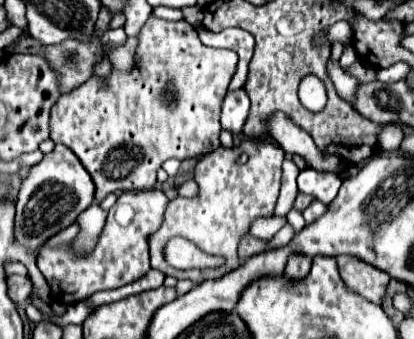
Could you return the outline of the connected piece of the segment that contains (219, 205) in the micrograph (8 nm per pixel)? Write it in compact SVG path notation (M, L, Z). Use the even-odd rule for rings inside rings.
M254 138L254 140L242 140L236 148L218 148L210 154L206 154L194 168L194 180L200 186L200 192L196 198L174 198L168 202L164 224L156 234L150 238L150 260L152 268L164 272L166 276L174 278L190 278L194 282L206 280L206 278L220 278L226 272L238 268L238 254L236 246L238 240L248 232L248 226L258 216L272 216L274 204L280 190L280 166L284 160L284 150L276 144L272 144L266 138ZM246 152L250 160L246 164L238 164L240 154ZM184 236L186 240L194 242L202 252L210 256L222 256L226 260L220 268L190 268L190 270L178 270L170 266L164 258L164 246L170 238Z

